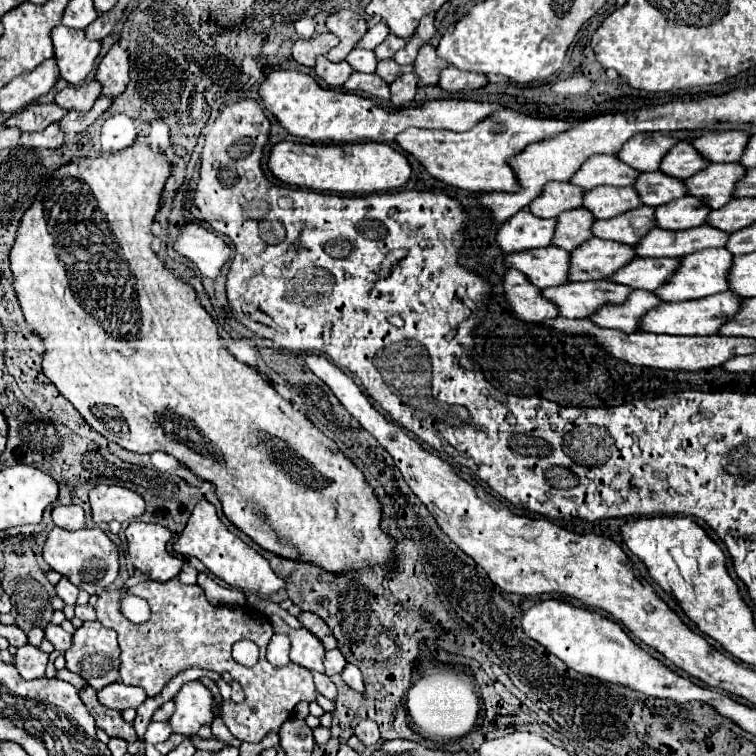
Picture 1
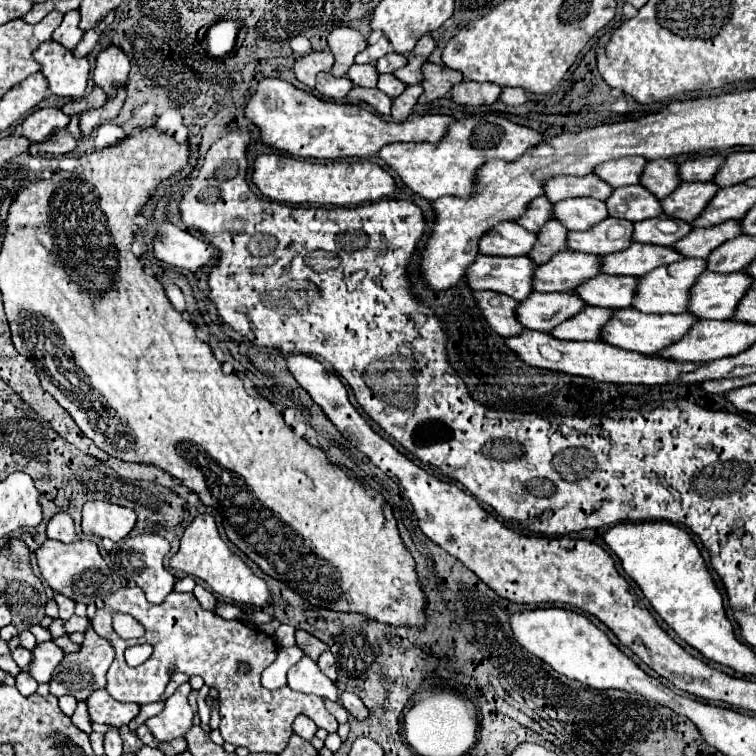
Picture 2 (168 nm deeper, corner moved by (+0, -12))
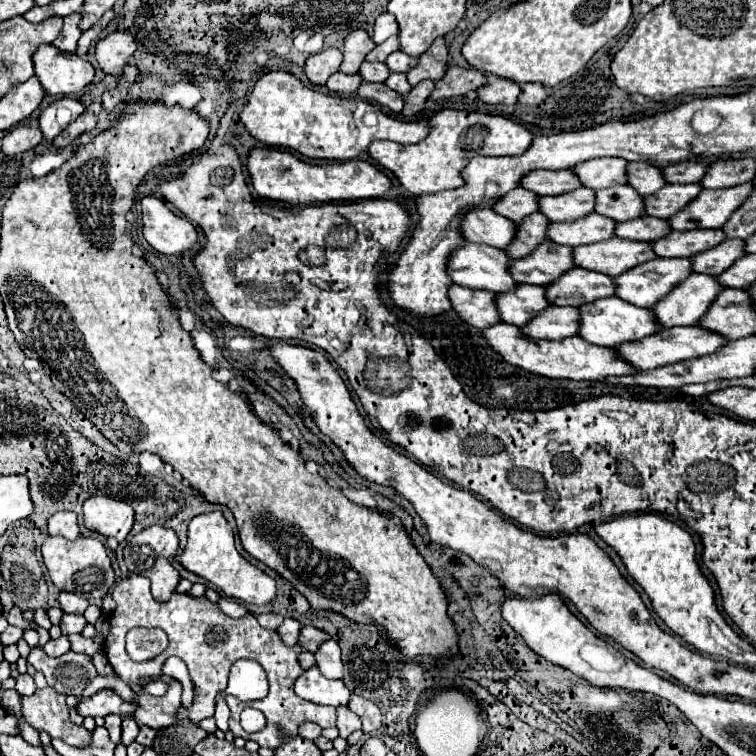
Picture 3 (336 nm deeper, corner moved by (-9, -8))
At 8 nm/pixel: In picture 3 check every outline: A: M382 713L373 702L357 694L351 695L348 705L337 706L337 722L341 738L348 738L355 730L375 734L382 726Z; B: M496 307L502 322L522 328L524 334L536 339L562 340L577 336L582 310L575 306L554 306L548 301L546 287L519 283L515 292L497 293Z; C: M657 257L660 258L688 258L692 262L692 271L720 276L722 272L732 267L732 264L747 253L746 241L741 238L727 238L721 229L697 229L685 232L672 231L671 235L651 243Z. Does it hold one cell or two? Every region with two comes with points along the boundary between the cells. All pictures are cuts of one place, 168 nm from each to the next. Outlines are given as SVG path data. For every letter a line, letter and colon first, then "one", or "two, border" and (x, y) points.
A: two, border (347, 705), (360, 716), (361, 728)
B: two, border (553, 305), (546, 307), (522, 328)
C: two, border (727, 238), (705, 251), (694, 254), (689, 259)

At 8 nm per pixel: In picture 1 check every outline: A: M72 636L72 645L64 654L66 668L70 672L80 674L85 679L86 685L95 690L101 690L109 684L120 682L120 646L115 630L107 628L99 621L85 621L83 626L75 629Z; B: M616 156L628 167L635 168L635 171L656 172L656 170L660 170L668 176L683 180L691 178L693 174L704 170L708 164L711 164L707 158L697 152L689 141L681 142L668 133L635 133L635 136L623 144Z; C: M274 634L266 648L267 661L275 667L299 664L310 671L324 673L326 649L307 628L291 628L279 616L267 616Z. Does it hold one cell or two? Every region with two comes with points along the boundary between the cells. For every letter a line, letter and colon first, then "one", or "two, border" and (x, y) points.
A: one
B: two, border (679, 141), (659, 161), (659, 169)
C: two, border (274, 633), (284, 633), (289, 638), (290, 662)

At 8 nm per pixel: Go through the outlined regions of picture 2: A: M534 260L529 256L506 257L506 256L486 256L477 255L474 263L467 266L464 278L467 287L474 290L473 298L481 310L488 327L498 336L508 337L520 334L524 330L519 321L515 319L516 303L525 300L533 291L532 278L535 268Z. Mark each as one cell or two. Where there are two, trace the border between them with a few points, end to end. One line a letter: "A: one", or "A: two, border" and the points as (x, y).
A: two, border (475, 291), (491, 289), (509, 295), (516, 302)

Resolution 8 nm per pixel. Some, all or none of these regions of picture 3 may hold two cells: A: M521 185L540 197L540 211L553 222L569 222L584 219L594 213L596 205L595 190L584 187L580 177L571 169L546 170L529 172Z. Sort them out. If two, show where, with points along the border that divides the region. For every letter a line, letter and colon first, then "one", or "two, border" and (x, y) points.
A: two, border (583, 187), (577, 187), (572, 191), (556, 195), (548, 194), (541, 196)

